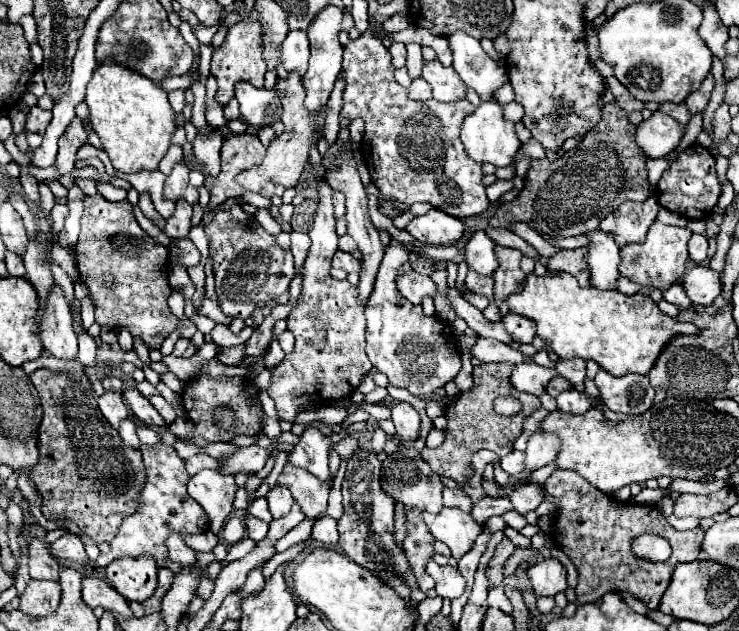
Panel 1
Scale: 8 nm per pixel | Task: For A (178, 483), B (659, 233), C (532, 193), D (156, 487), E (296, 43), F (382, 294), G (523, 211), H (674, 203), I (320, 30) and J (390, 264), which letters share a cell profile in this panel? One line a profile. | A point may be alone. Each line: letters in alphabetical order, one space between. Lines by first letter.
A D
B
C G
E
F J
H
I

